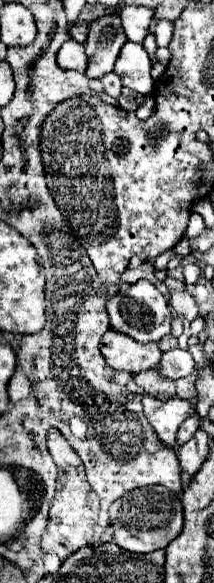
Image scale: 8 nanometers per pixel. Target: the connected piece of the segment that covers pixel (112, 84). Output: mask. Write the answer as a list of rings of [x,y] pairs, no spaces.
[[[111,71],[111,73],[107,73],[105,77],[103,77],[103,87],[105,87],[105,93],[109,93],[111,97],[119,97],[119,93],[121,93],[121,79]]]

